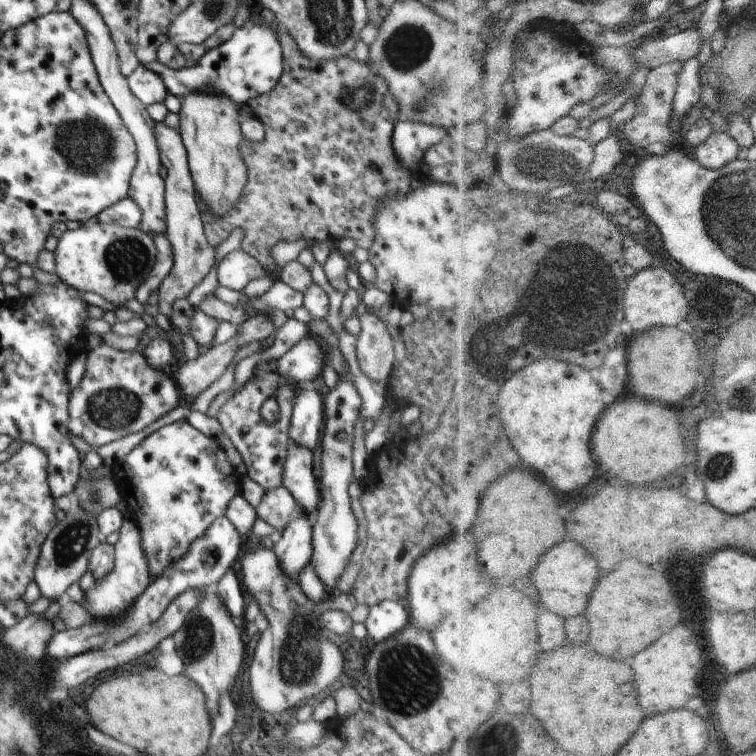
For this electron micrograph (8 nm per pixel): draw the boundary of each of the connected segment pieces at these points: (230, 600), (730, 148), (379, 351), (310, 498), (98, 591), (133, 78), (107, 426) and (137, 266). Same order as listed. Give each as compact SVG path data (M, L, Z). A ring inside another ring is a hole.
M233 567L228 569L214 589L218 592L218 598L222 600L228 614L235 620L243 619L246 607L239 572L233 570Z
M729 133L713 134L706 144L702 144L694 153L695 158L700 159L700 164L704 164L710 170L720 170L726 168L728 164L738 160L742 147L740 143Z
M362 314L359 316L361 330L357 334L356 340L356 356L360 370L373 381L387 382L393 371L394 364L394 343L392 336L388 332L383 320L380 320L375 314Z
M288 441L288 456L284 462L281 489L288 491L302 513L310 516L320 506L320 486L312 472L314 456L308 448Z
M130 515L126 516L119 530L119 539L113 547L115 548L114 568L102 580L95 582L92 590L84 593L83 607L92 619L116 618L116 616L124 614L152 580L148 560L146 560L144 548L142 548L139 526L132 522Z
M140 64L127 78L132 94L144 104L144 107L163 102L169 94L161 76L145 65Z
M101 343L86 353L85 372L69 398L68 430L92 449L139 432L180 406L183 395L175 378L167 370L148 366L141 349L126 352Z
M81 224L77 230L67 229L60 238L54 250L56 258L56 274L62 282L76 290L96 292L98 296L106 298L114 306L121 307L126 301L135 297L140 284L145 282L157 260L157 248L151 236L139 228L123 227L117 224Z

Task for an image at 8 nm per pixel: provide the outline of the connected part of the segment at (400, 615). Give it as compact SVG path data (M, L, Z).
M383 599L380 604L370 607L368 618L363 623L374 642L384 642L410 624L409 613L400 603Z

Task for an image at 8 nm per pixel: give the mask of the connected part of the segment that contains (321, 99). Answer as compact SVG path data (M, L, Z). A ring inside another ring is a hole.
M264 7L259 15L264 24L276 32L284 55L284 70L274 90L250 102L253 116L264 126L264 138L262 142L250 142L242 137L240 152L246 162L248 182L240 200L226 216L214 218L210 206L206 206L198 196L196 202L201 211L205 236L212 248L222 244L232 230L240 228L244 230L241 248L256 258L268 274L276 277L283 267L272 259L272 248L282 241L332 243L335 240L356 240L358 247L368 249L374 237L375 197L379 196L377 208L380 208L380 200L400 198L418 178L394 154L391 136L399 119L398 103L392 98L386 82L368 68L368 63L354 60L353 55L340 56L338 60L328 62L310 60L298 50L292 36L278 24L271 10Z

